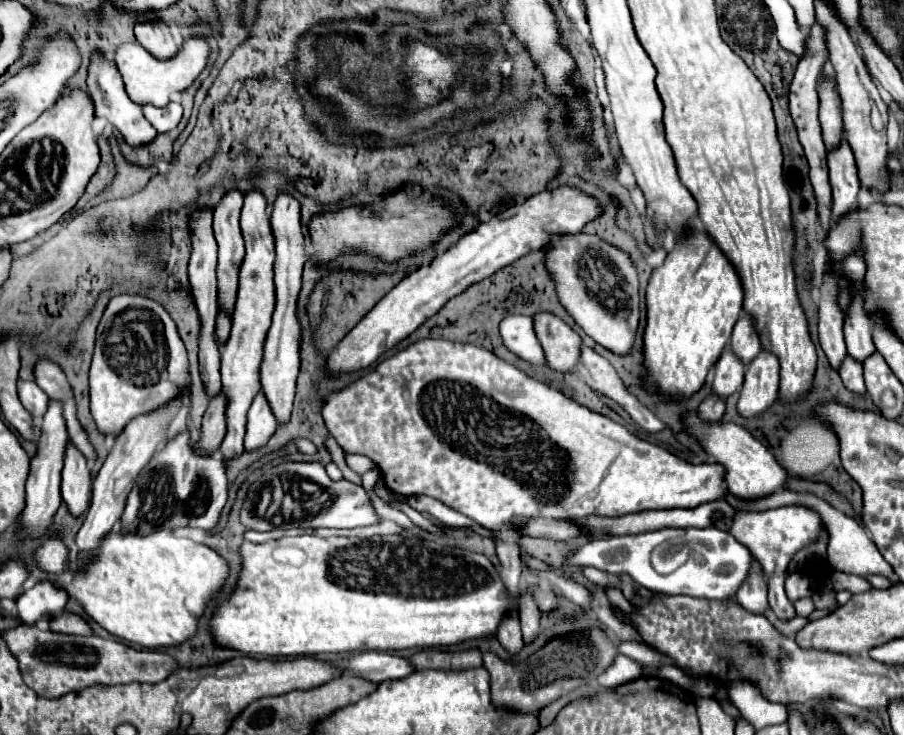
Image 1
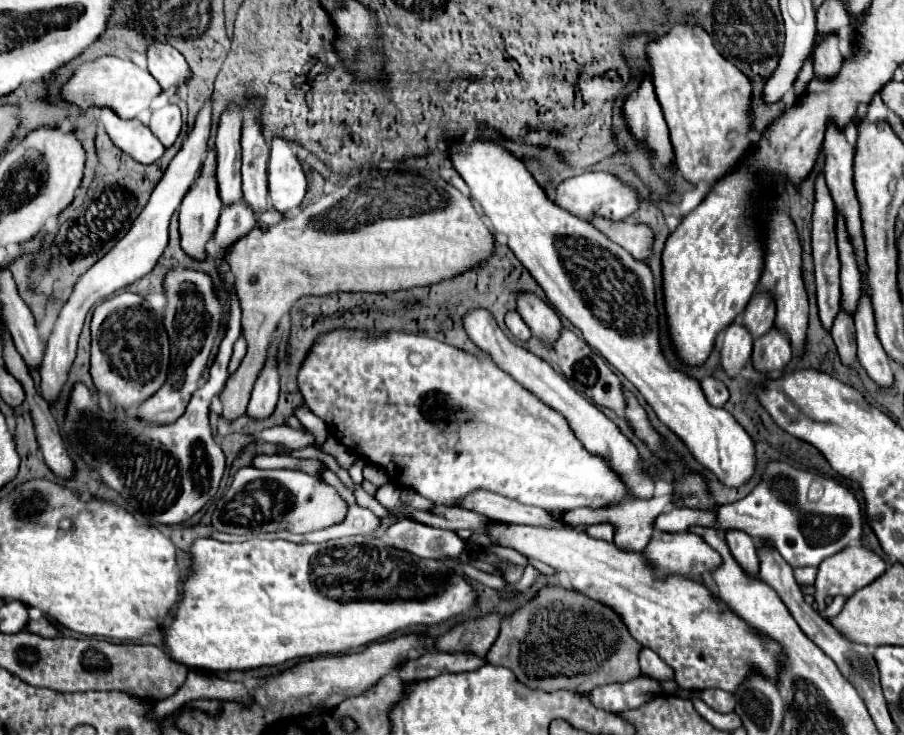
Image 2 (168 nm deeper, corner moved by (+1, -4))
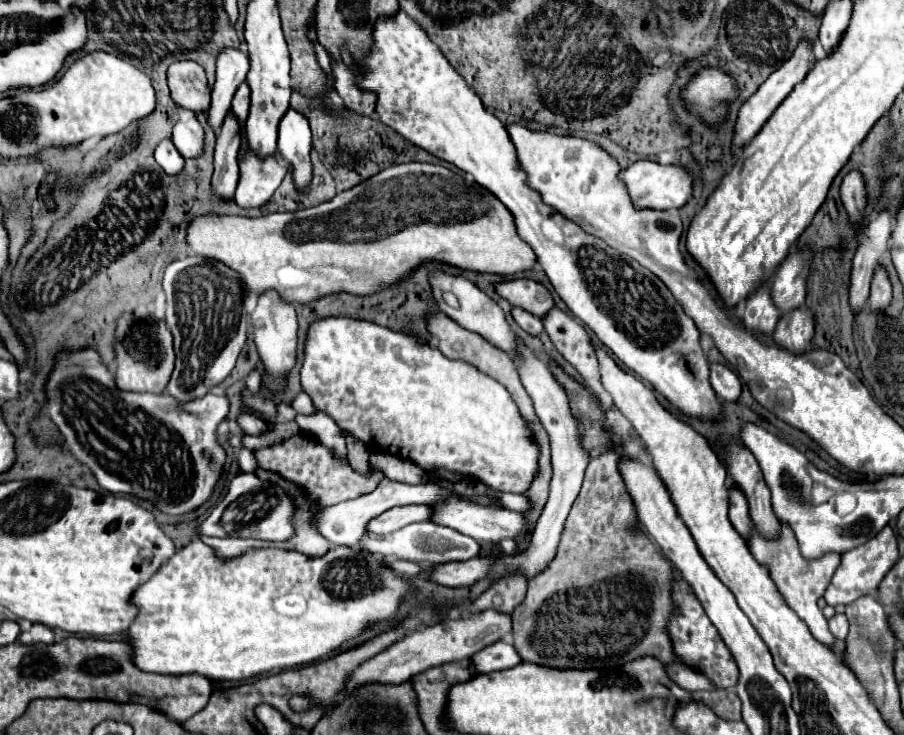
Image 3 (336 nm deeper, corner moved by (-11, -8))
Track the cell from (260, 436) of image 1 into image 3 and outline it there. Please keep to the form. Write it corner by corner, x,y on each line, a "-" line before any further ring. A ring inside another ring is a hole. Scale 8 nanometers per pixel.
264,291
264,295
258,295
258,305
250,315
252,327
254,327
254,343
258,347
260,359
266,365
268,377
266,385
272,393
278,393
280,387
284,385
282,375
286,375
294,361
296,361
296,331
298,331
298,321
294,313
294,305
284,301
276,291

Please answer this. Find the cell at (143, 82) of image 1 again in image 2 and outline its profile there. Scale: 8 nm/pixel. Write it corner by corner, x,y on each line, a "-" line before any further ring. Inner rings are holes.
98,57
96,61
78,67
74,77
64,85
64,101
76,105
80,111
86,111
88,107
110,107
122,119
134,119
142,111
148,111
150,103
160,93
160,83
156,83
146,69
120,57

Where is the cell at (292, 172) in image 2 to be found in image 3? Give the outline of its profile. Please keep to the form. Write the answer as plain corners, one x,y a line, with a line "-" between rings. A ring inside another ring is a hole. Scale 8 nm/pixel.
288,109
284,113
284,119
280,119
278,127
278,151
294,169
294,181
300,191
308,189
312,177
310,149
312,143
310,143
308,119
302,113

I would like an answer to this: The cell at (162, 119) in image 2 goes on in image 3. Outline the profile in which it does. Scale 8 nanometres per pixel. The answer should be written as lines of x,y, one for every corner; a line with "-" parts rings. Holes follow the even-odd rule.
188,113
174,125
172,143
184,159
196,159
204,153
204,129
196,115

